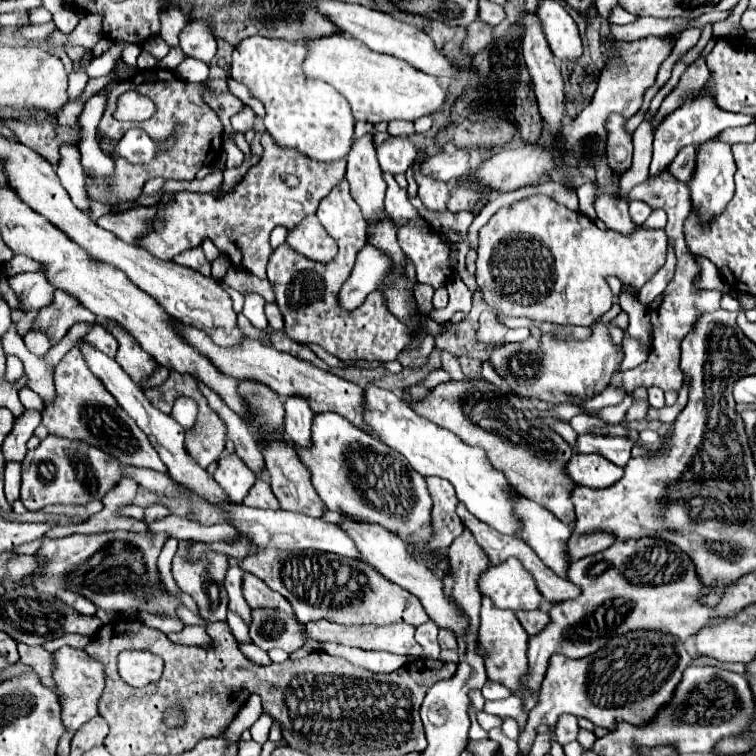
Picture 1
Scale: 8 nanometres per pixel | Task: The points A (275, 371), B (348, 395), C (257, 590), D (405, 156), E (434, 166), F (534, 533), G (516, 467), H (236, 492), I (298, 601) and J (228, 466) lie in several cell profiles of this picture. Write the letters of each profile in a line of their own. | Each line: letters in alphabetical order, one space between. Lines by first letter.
A B
C
D
E
F
G
H J
I

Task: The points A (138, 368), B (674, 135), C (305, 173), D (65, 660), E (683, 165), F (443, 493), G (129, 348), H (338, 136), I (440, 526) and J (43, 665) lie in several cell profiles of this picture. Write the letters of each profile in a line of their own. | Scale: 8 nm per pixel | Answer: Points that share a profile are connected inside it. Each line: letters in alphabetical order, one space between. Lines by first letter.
A G
B
C
D
E
F I
H
J

